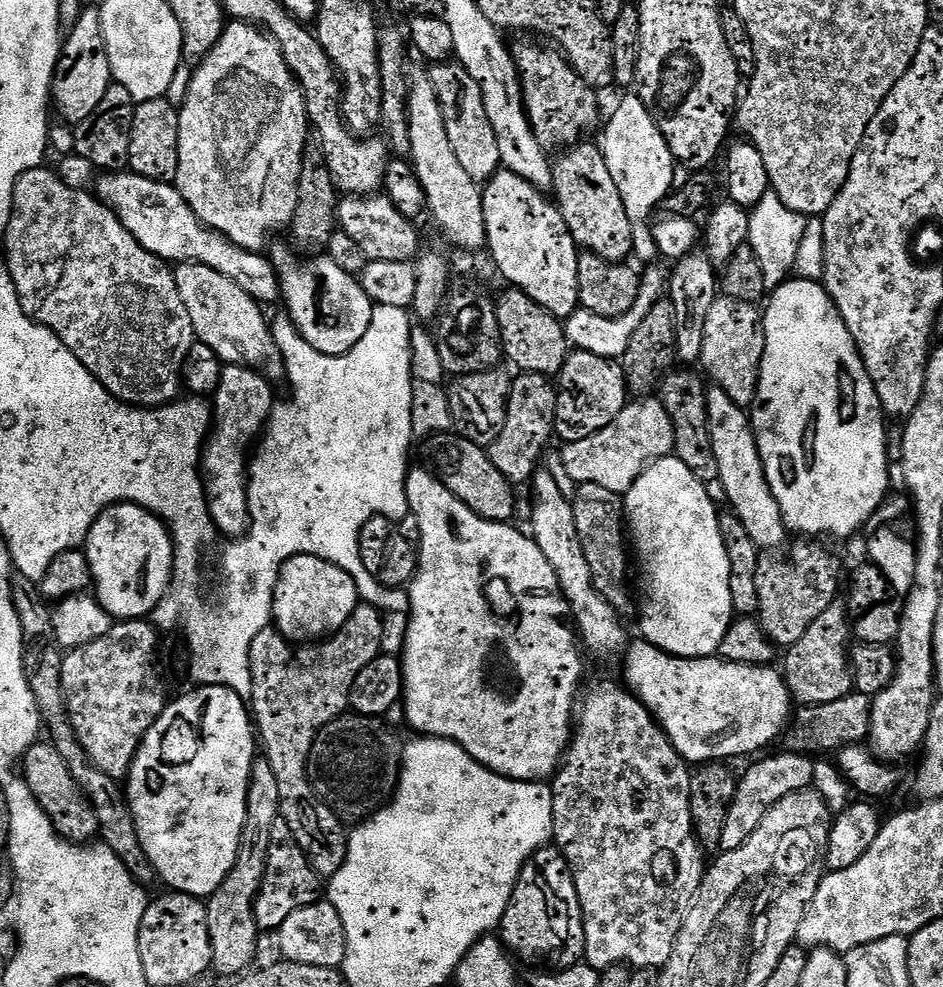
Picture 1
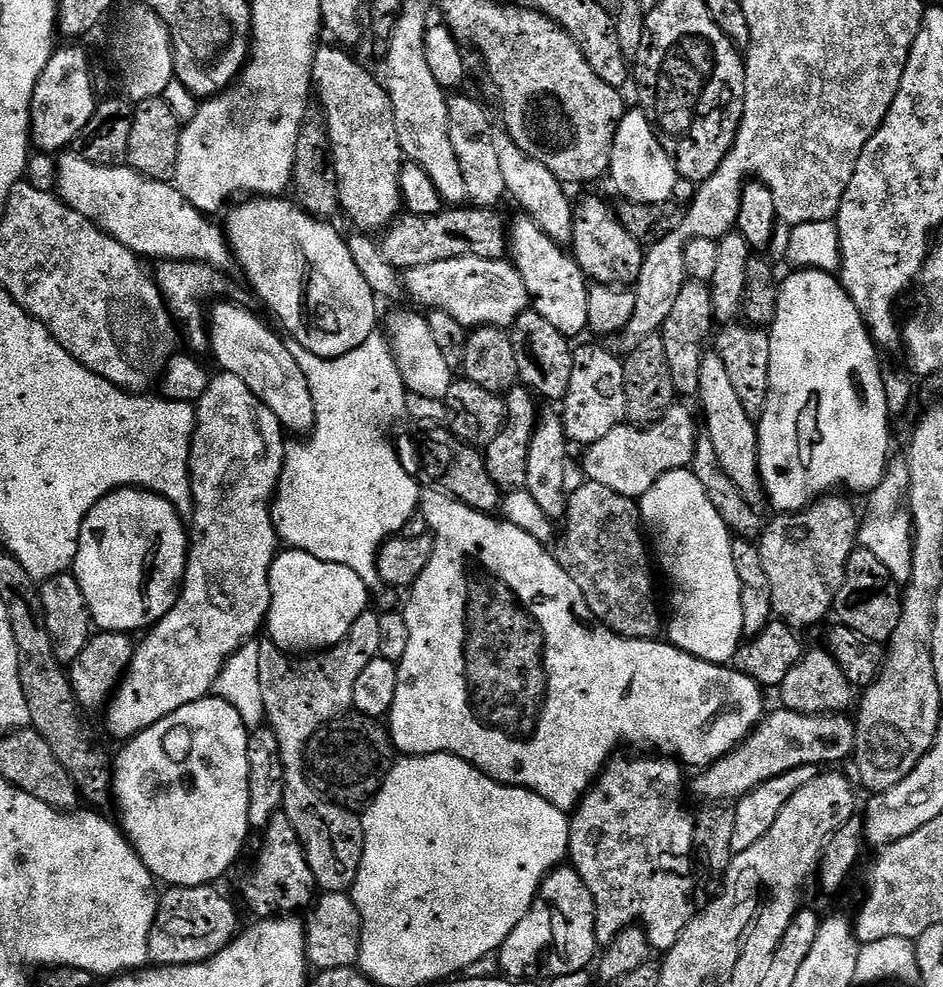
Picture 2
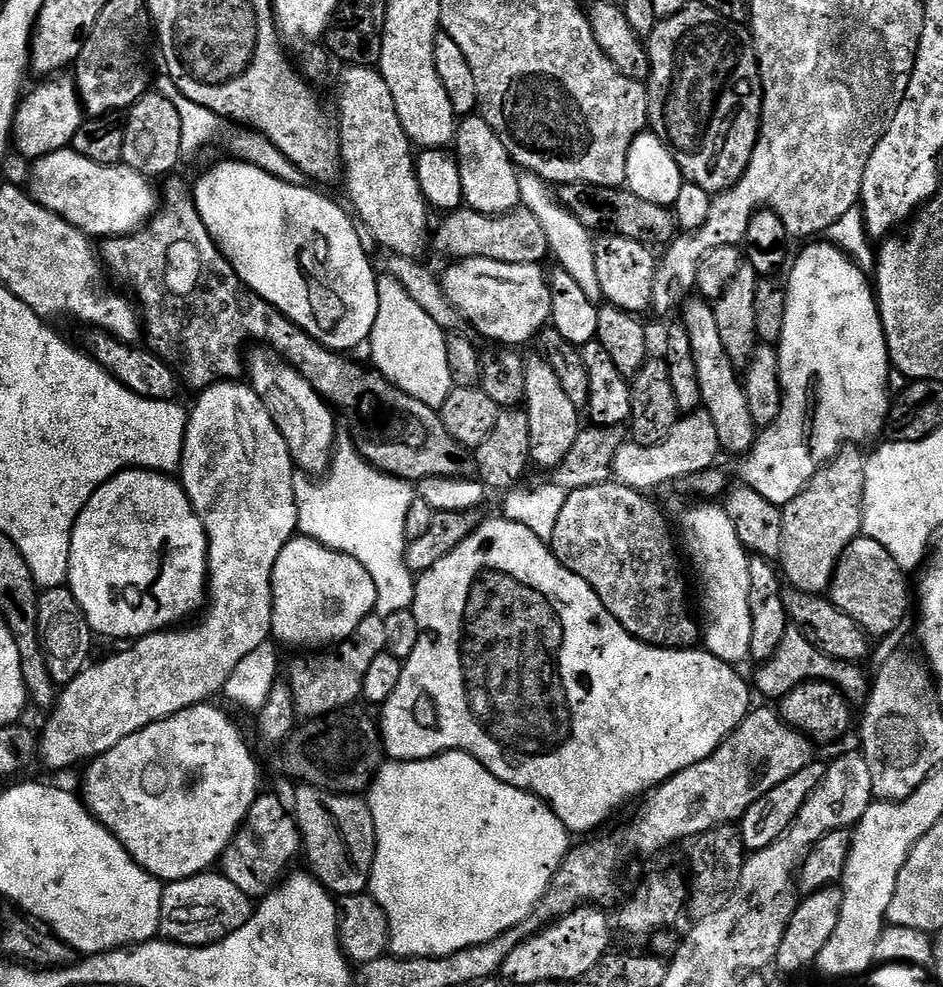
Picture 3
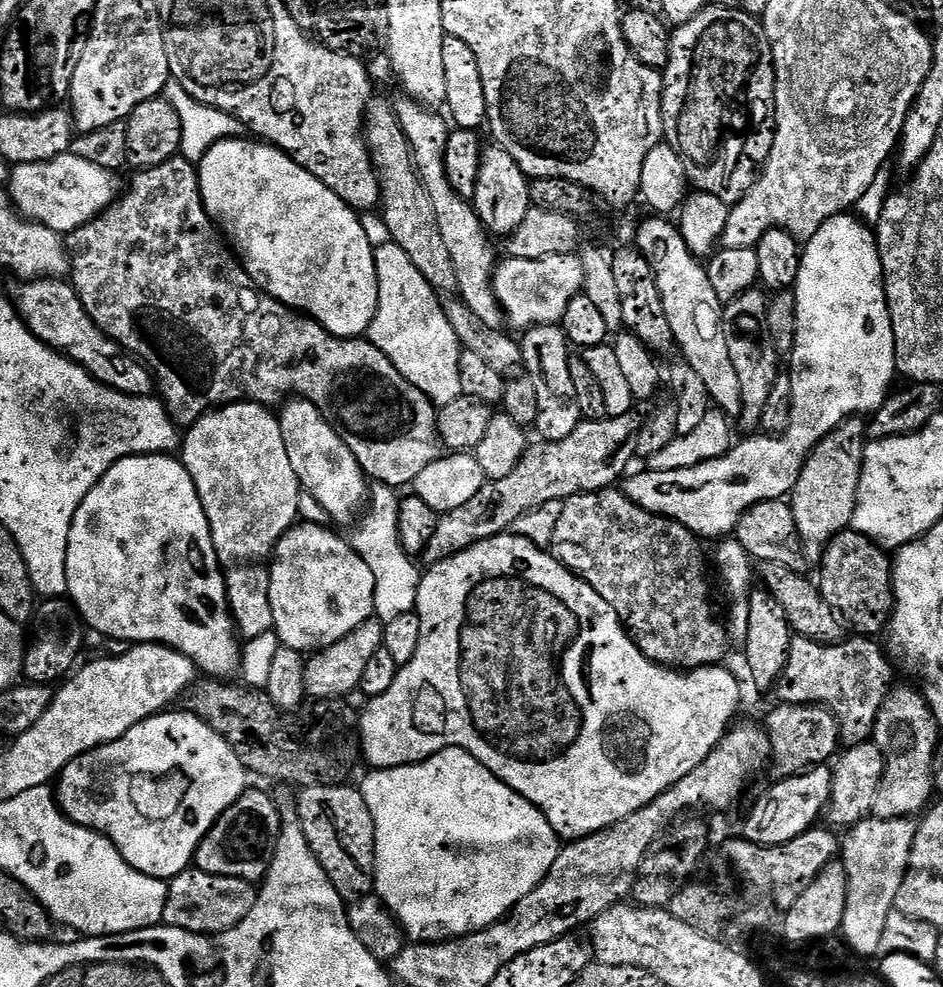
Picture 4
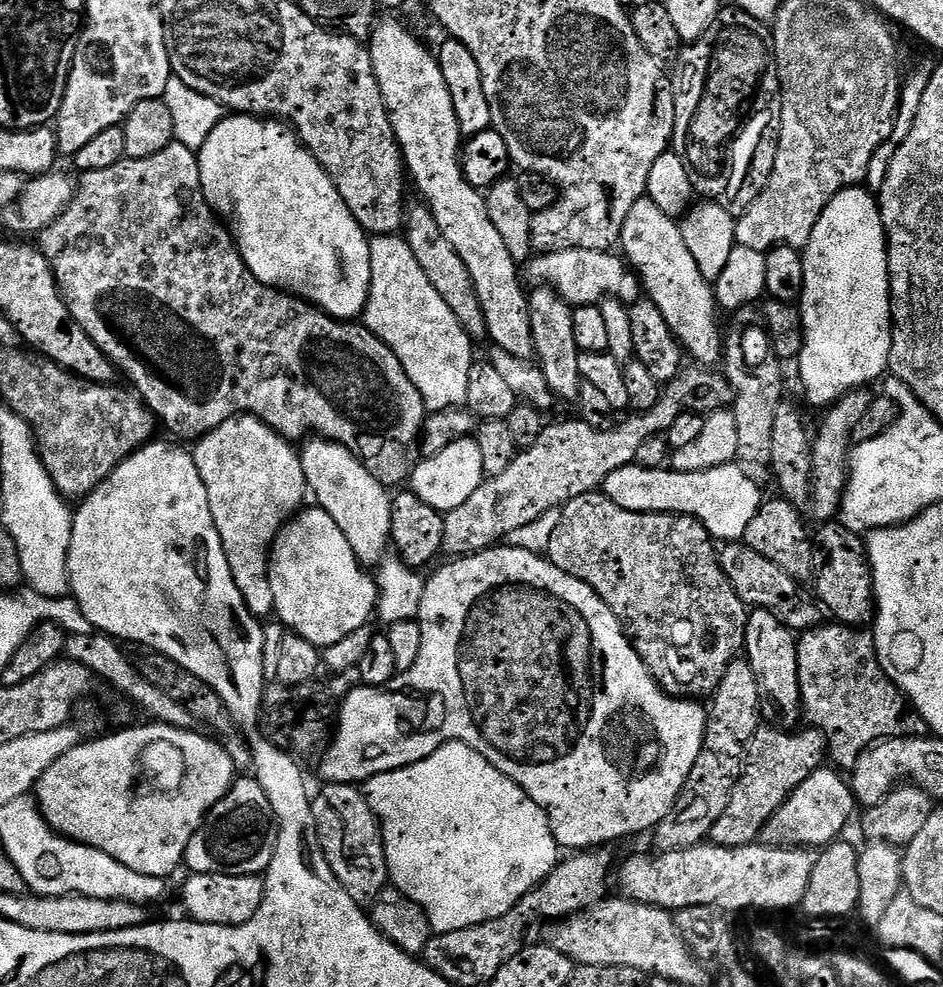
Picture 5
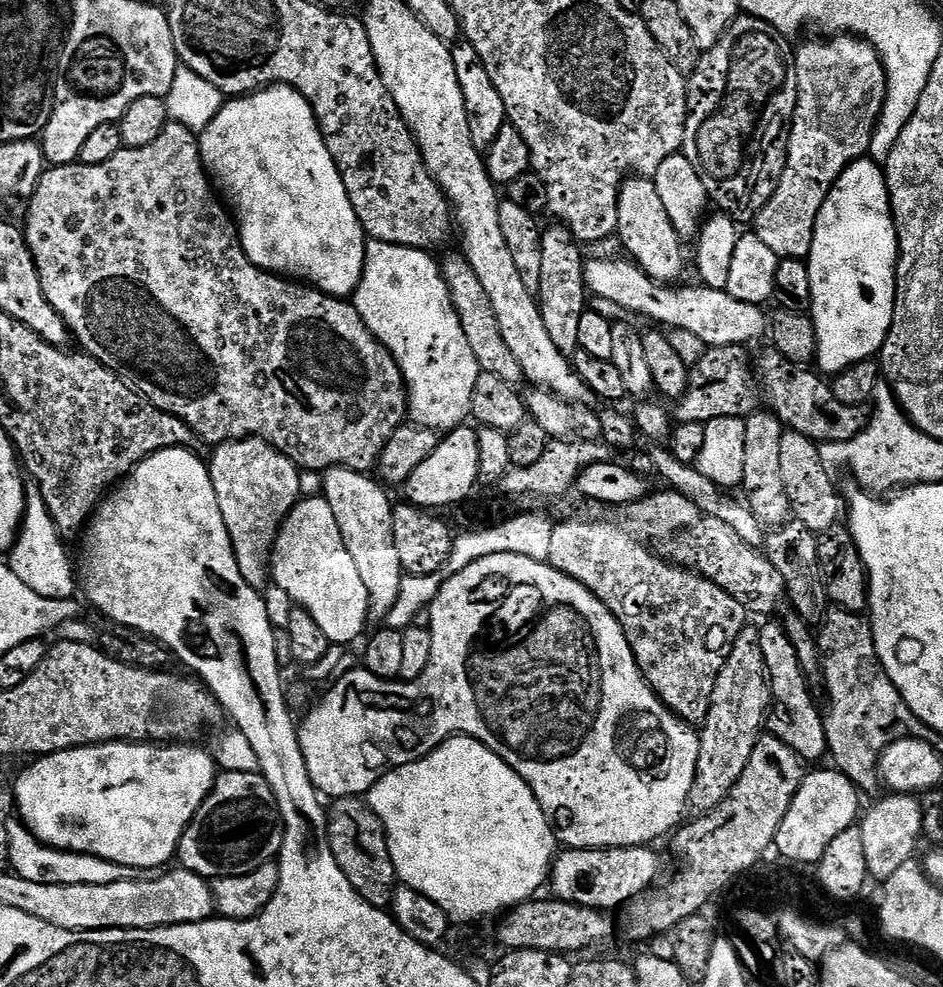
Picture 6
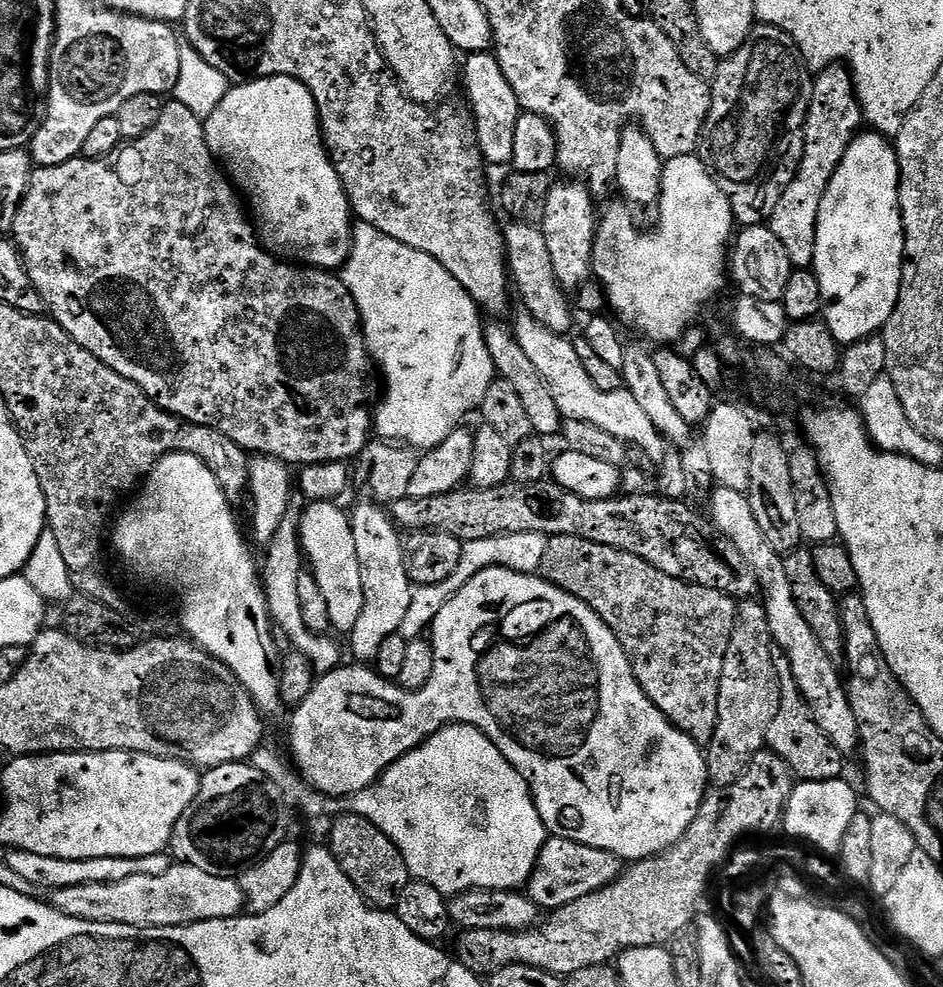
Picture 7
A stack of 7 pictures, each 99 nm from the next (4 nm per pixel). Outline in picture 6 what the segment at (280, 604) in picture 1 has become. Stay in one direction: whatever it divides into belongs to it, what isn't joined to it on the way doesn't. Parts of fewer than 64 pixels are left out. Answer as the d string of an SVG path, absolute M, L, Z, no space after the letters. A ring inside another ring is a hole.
M316 494L309 500L297 500L285 518L272 548L270 580L273 585L286 592L295 607L304 609L310 618L314 618L318 630L328 639L329 645L350 646L360 635L365 635L364 623L369 623L370 620L366 586L362 586L362 577L354 566L354 558L350 558L350 550L346 550L342 530L338 530L334 510L330 510L330 502L326 502L323 495Z

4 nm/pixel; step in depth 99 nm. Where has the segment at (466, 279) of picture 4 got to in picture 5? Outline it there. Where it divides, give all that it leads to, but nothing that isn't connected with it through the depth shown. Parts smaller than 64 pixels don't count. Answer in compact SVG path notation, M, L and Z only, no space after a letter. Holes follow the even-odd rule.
M384 19L373 30L367 50L392 123L392 134L404 156L407 175L424 195L423 203L434 214L434 222L438 222L442 234L458 250L458 258L466 262L466 270L470 270L474 290L478 290L478 302L482 302L486 314L487 339L515 358L528 360L533 355L529 293L520 285L521 269L510 258L510 250L506 250L494 222L490 222L485 193L473 188L464 177L458 115L437 53L433 49L431 52L402 21Z

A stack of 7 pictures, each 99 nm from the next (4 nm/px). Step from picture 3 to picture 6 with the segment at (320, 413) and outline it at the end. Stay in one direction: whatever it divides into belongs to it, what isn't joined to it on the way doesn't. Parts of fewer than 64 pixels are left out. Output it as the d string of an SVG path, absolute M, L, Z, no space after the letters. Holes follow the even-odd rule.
M329 468L322 476L322 495L326 502L330 502L330 510L334 510L346 550L350 550L350 558L354 558L354 566L362 577L362 586L366 586L369 617L373 621L383 621L398 598L402 571L394 542L394 504L388 501L387 494L383 492L385 489L372 478L371 475L349 468Z

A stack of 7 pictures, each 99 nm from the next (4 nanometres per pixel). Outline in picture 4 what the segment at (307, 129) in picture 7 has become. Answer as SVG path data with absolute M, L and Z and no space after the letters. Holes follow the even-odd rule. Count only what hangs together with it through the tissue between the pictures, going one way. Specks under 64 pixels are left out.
M235 138L224 139L210 146L208 152L198 163L200 174L200 197L204 203L204 208L208 211L208 216L217 229L226 237L227 243L234 249L239 261L248 271L248 277L252 279L260 291L265 292L267 296L272 296L278 302L293 309L303 315L311 316L318 321L330 334L335 336L350 336L360 338L367 333L368 327L374 322L376 311L378 310L378 278L376 277L376 253L374 243L368 237L366 229L360 225L357 209L350 208L330 186L318 182L310 170L298 166L298 162L290 159L283 150L275 148L259 138Z

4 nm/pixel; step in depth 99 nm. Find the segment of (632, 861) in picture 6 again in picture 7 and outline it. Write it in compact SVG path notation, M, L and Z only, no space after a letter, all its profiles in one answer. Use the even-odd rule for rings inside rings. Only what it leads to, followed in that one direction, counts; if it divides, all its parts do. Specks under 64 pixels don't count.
M549 835L528 879L526 895L536 903L537 908L555 910L570 902L578 902L578 898L586 898L586 894L594 894L596 890L610 886L620 877L621 871L620 857L606 850L582 846L578 842L570 842L570 838Z

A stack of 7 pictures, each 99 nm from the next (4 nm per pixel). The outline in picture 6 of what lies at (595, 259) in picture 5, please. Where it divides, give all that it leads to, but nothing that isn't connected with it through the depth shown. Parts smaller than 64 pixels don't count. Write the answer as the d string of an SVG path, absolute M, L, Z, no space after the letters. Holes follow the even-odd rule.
M631 259L592 260L584 266L584 286L597 301L624 306L626 310L648 316L654 324L667 329L682 329L692 332L713 348L730 345L751 345L770 330L770 318L761 305L738 302L728 291L698 288L680 288L652 280Z

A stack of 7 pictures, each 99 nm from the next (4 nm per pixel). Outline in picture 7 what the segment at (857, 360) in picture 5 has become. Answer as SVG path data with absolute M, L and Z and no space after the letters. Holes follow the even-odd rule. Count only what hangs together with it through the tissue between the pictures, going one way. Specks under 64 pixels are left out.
M861 131L842 154L842 162L838 162L838 170L834 170L834 178L830 178L826 194L822 194L822 206L818 206L812 268L824 295L822 319L840 346L877 335L894 314L904 273L904 223L900 213L900 167L889 137Z

